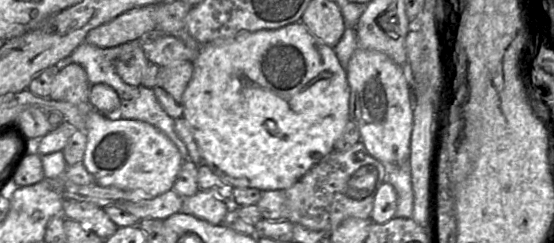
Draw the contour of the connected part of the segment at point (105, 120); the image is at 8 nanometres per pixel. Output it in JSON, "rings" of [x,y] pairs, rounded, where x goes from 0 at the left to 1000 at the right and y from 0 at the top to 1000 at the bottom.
{"rings":[[[166,453],[157,477],[153,547],[157,588],[146,671],[179,765],[256,786],[273,807],[312,774],[332,650],[318,597],[278,519]]]}

